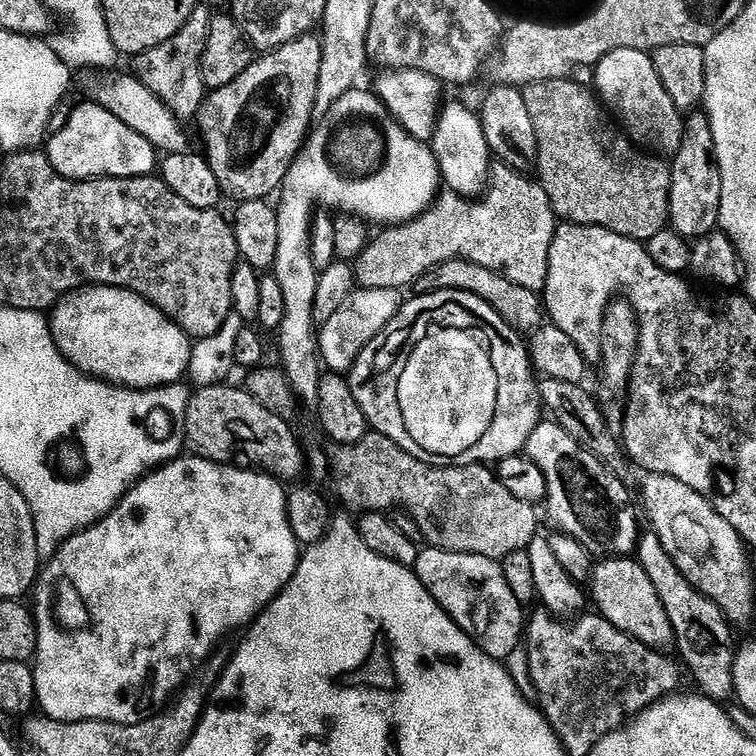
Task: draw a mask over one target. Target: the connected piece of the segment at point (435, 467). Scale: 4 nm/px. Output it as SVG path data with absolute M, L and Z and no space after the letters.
M375 430L369 431L358 443L349 445L349 452L359 454L361 458L352 458L332 478L332 488L336 496L345 504L352 514L365 512L391 513L391 508L401 508L416 523L418 531L424 535L424 544L433 548L441 548L447 552L465 552L478 554L482 558L503 561L506 554L514 554L514 550L525 550L533 540L537 539L536 511L531 504L522 502L522 498L514 498L506 486L502 486L500 477L491 467L483 464L470 466L454 466L450 462L429 462L408 448L398 446L396 440L386 438Z

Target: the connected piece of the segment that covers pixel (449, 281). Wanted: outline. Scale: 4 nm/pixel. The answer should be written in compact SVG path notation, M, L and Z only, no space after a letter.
M451 260L442 262L437 268L431 268L422 278L418 278L410 286L413 293L425 296L431 292L441 292L442 290L454 290L455 292L465 292L474 294L482 298L482 302L490 302L494 310L513 330L521 334L532 334L545 323L546 313L542 307L542 300L539 295L522 286L514 286L504 276L494 270L486 270L486 266L478 266L469 260Z

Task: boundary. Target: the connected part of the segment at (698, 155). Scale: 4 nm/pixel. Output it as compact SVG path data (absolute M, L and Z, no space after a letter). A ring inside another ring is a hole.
M707 115L687 117L684 141L671 161L670 210L668 218L673 231L689 242L699 241L717 231L722 202L722 178L716 164L714 134ZM676 160L676 161L675 161Z

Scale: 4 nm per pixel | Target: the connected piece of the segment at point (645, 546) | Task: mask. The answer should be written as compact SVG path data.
M653 532L645 533L637 543L636 559L653 582L662 598L671 628L675 632L676 650L679 650L693 678L698 682L701 695L716 703L726 703L735 693L733 664L736 661L735 645L732 644L731 625L712 600L705 598L674 566L665 548Z

